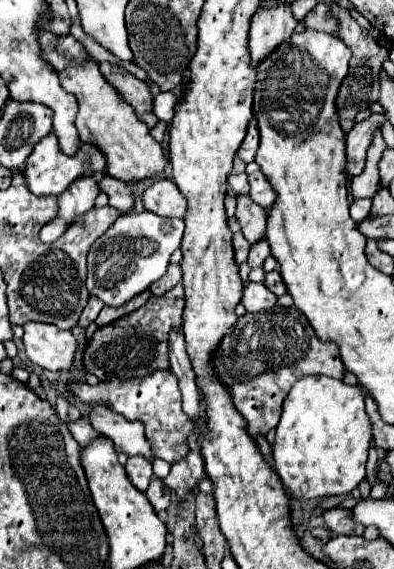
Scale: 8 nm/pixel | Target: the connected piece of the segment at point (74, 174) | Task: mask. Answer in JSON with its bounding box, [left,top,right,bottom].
[23,134,105,196]

